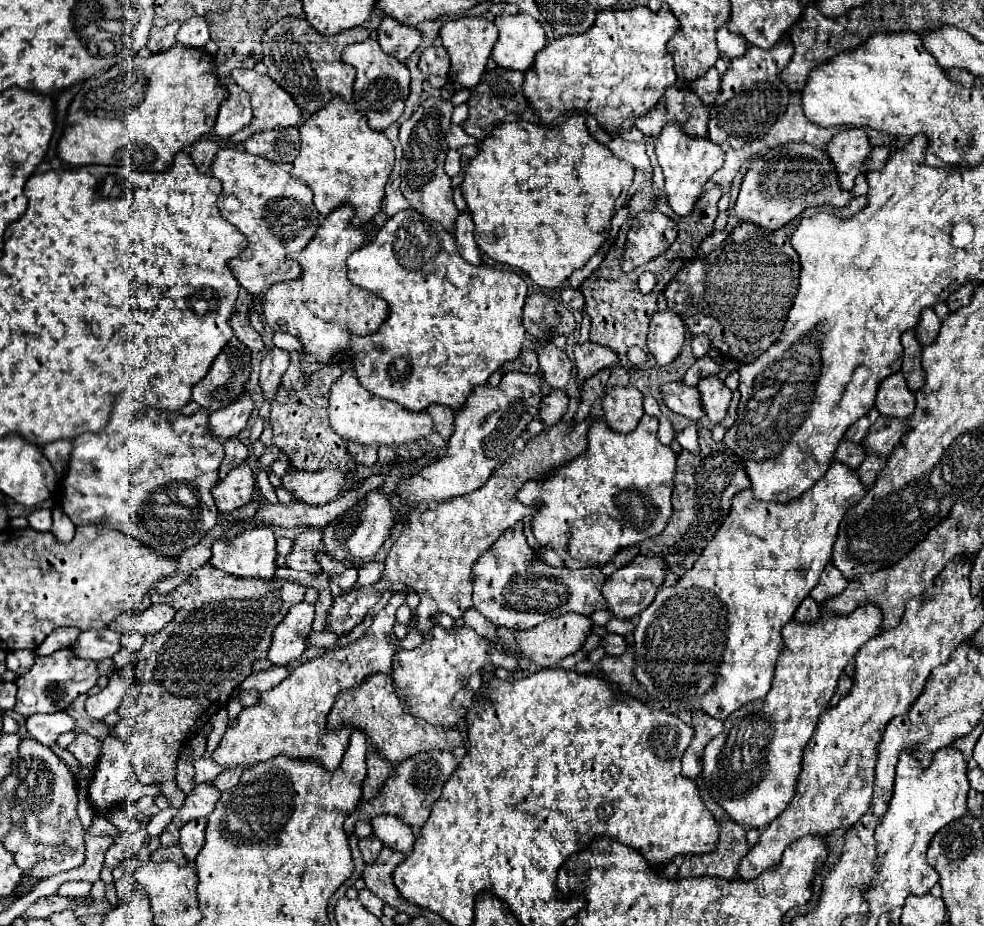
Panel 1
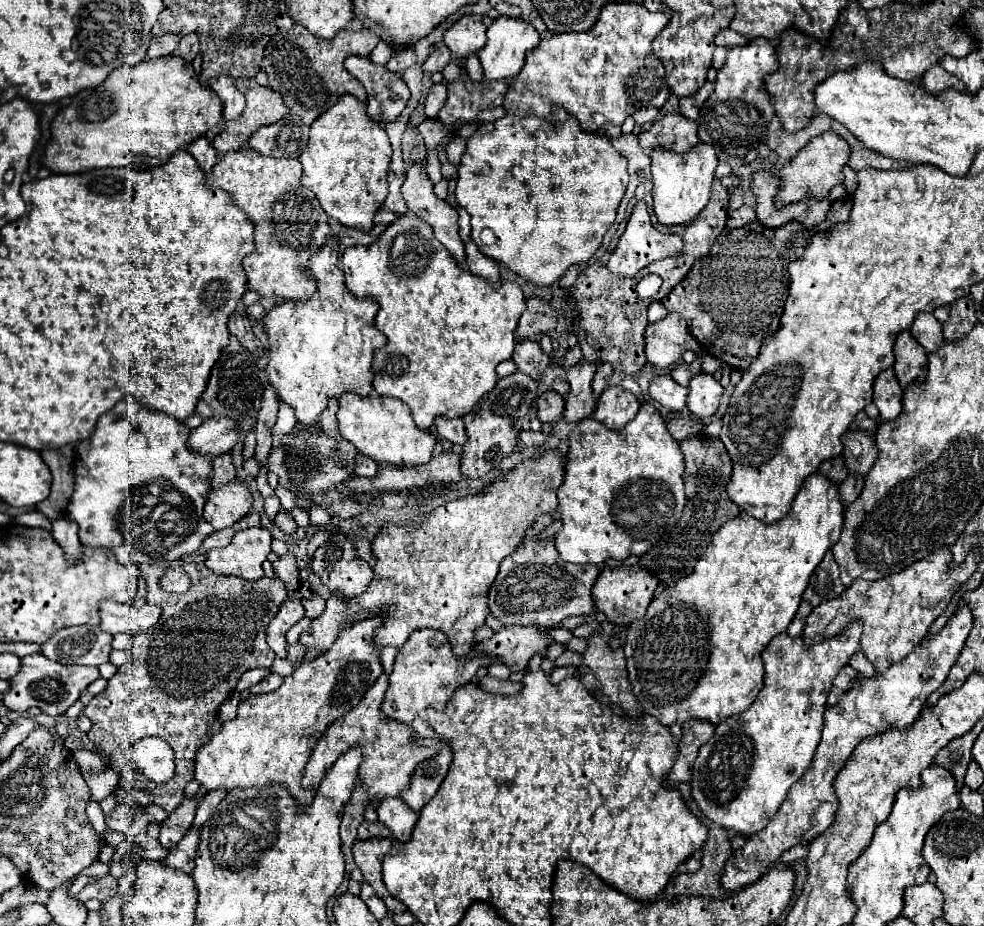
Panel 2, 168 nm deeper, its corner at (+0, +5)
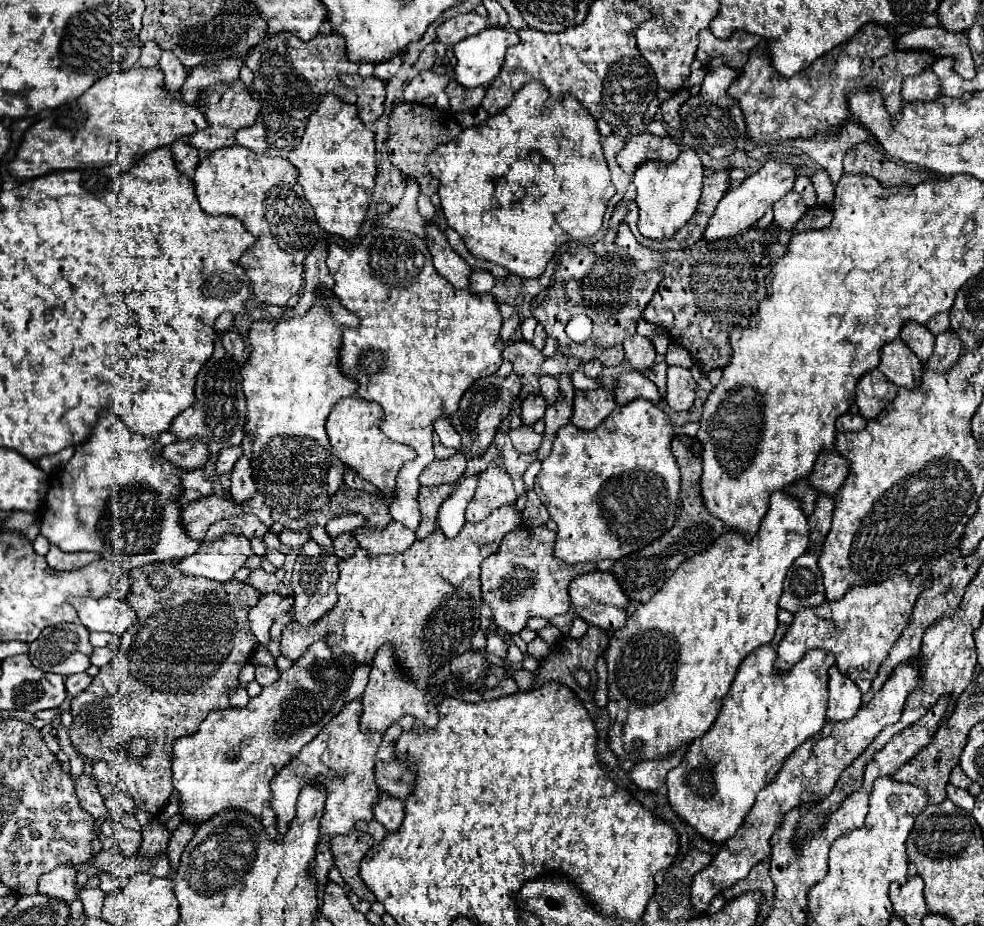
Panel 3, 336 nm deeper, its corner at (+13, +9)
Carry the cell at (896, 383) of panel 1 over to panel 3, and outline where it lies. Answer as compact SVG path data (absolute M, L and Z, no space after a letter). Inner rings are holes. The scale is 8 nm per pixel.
M871 370L871 372L867 372L867 374L863 374L861 378L859 378L859 382L857 382L857 406L859 406L859 412L867 418L867 420L871 420L871 418L875 418L893 398L895 398L895 394L897 394L897 386L895 384L891 384L891 382L887 382L887 392L885 392L885 396L877 396L877 392L875 392L875 386L879 384L879 382L883 382L885 380L885 376L879 372L879 370Z

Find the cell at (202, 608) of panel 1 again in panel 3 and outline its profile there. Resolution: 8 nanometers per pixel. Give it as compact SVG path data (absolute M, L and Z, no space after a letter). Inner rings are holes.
M165 562L163 570L161 570L161 572L167 572L167 574L171 576L171 582L169 582L163 590L155 590L155 588L151 588L151 586L147 584L147 576L149 576L151 572L155 572L153 564L141 566L141 568L133 568L133 570L129 572L129 584L131 584L131 588L129 588L129 592L127 592L127 598L125 598L125 600L127 600L127 604L137 612L137 620L135 620L133 626L121 636L119 648L113 650L113 660L111 660L105 668L101 668L101 672L93 678L91 686L89 686L85 692L81 692L79 696L75 696L75 698L71 700L73 724L71 724L71 728L69 728L69 738L71 738L71 744L73 744L83 756L87 756L89 760L103 760L103 762L109 766L111 774L121 780L121 792L125 792L125 794L135 802L135 806L137 806L139 810L151 812L151 816L159 816L159 812L167 806L169 796L171 796L171 792L173 792L173 784L171 784L171 778L169 778L169 762L171 762L171 758L173 758L173 748L171 748L173 742L179 740L179 738L183 738L183 736L191 736L211 710L221 710L221 708L229 708L229 706L231 706L227 694L229 694L231 688L235 688L235 686L239 684L239 678L237 678L237 676L239 676L241 668L251 660L251 656L253 656L253 652L255 652L255 648L257 648L257 638L255 638L255 636L251 634L251 630L249 630L249 618L247 618L247 616L249 616L249 610L251 610L251 608L257 604L257 600L261 598L261 594L257 594L257 590L253 590L253 586L249 588L247 582L239 582L239 580L209 582L209 578L183 576L183 574L179 574L179 570L175 568L173 562ZM133 736L147 738L147 740L149 740L149 746L151 746L151 748L149 748L149 750L151 750L149 756L147 756L143 762L139 762L139 764L127 760L127 740L133 738Z

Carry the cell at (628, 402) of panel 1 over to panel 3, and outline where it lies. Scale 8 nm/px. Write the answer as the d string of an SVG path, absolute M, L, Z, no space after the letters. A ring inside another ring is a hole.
M605 388L577 390L575 392L575 406L573 406L571 422L577 428L593 430L615 410L615 406L617 406L615 394L605 390Z

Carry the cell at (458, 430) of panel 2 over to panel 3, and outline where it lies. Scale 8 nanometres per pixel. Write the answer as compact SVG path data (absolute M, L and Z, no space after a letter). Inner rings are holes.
M439 418L437 422L433 422L433 428L435 428L435 432L437 432L437 436L439 436L443 446L447 446L447 448L459 448L461 446L459 434L451 426L449 418Z

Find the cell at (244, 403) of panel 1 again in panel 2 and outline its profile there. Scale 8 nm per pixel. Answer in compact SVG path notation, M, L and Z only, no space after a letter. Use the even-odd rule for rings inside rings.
M212 418L194 428L188 436L188 448L196 454L222 456L228 454L238 442L236 424L230 418Z

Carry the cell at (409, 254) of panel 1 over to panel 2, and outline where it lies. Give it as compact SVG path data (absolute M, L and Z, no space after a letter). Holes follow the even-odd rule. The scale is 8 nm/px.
M400 216L392 226L386 228L386 232L380 236L380 240L376 240L372 246L352 246L352 248L346 248L346 252L342 254L342 272L346 276L346 288L356 294L356 296L362 296L362 298L374 298L378 302L379 310L375 318L376 328L380 328L380 332L386 334L388 342L384 348L376 350L376 356L374 356L374 390L380 394L380 396L392 396L392 398L398 398L402 400L404 404L410 406L410 412L412 412L412 418L416 422L418 428L422 430L432 430L434 428L434 420L438 416L442 418L462 418L486 392L490 392L496 382L498 382L498 374L496 374L496 366L504 360L510 360L512 358L512 350L514 350L514 330L516 330L516 324L518 324L518 318L524 310L524 294L522 294L522 288L516 286L514 282L500 282L498 286L470 274L468 270L460 268L456 264L456 260L450 256L450 252L434 238L432 230L430 230L430 224L426 224L424 220L420 218L414 218L414 216Z

